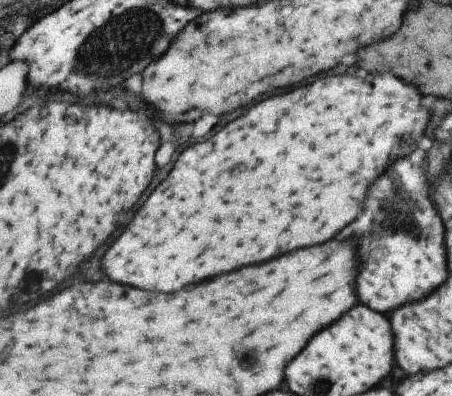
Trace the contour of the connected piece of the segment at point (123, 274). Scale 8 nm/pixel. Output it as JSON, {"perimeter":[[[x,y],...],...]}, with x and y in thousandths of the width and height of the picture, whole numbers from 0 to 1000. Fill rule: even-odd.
{"perimeter":[[[843,184],[843,189],[808,189],[803,199],[777,194],[777,189],[715,189],[701,194],[684,215],[653,220],[626,240],[600,240],[573,260],[564,260],[555,275],[546,275],[533,295],[507,306],[493,316],[476,341],[462,351],[418,366],[405,376],[383,412],[383,427],[374,432],[369,452],[356,457],[343,482],[325,497],[316,523],[299,538],[290,563],[277,573],[277,583],[250,609],[250,619],[237,629],[237,639],[223,654],[223,669],[246,710],[290,720],[290,725],[312,725],[312,730],[334,730],[334,735],[361,735],[361,740],[383,740],[418,715],[440,715],[449,705],[476,699],[485,689],[507,689],[515,679],[542,674],[542,669],[569,669],[577,659],[591,659],[600,649],[617,649],[635,634],[662,629],[662,624],[684,624],[684,619],[706,619],[723,604],[732,604],[741,588],[750,588],[768,563],[777,563],[803,523],[803,497],[812,472],[852,432],[869,407],[887,402],[892,391],[905,391],[909,381],[909,346],[914,346],[914,371],[927,361],[936,326],[949,306],[949,280],[931,265],[931,240],[918,215],[892,210],[887,199]]]}

